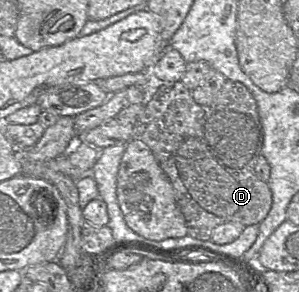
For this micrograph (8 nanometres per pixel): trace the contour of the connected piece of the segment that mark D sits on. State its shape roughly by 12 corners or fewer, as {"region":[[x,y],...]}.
{"region":[[152,79],[132,139],[170,180],[187,235],[259,225],[256,100],[226,79],[197,104]]}

